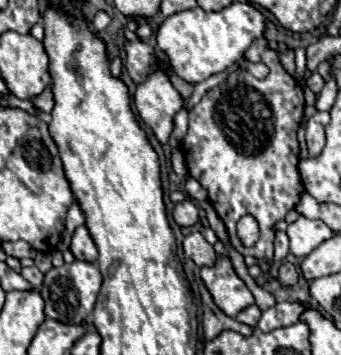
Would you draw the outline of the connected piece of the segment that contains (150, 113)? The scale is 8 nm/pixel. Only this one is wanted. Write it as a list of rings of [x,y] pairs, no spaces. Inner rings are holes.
[[[158,52],[158,58],[160,68],[154,74],[150,74],[146,82],[138,84],[134,104],[140,118],[154,130],[156,138],[162,144],[168,144],[174,128],[174,116],[184,108],[184,100],[166,76],[168,62],[164,54]]]

